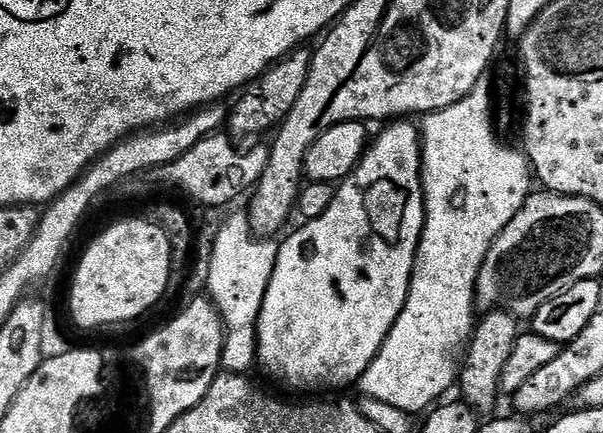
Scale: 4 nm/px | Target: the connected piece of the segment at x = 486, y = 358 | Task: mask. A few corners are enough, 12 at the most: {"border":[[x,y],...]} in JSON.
{"border":[[505,310],[484,313],[457,379],[462,401],[492,413],[521,333]]}

